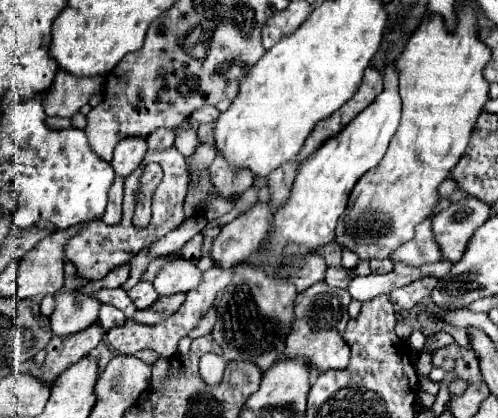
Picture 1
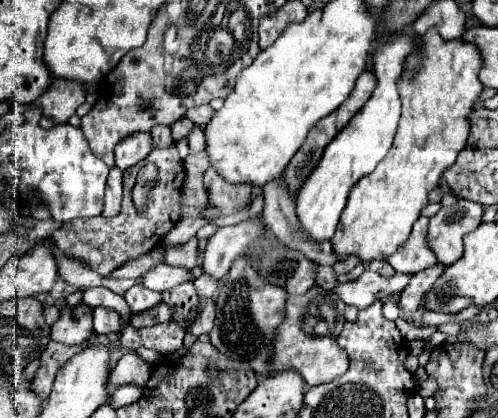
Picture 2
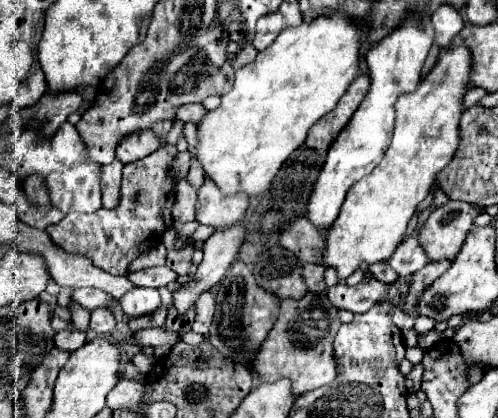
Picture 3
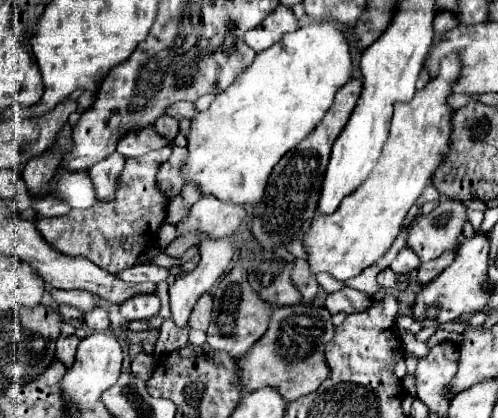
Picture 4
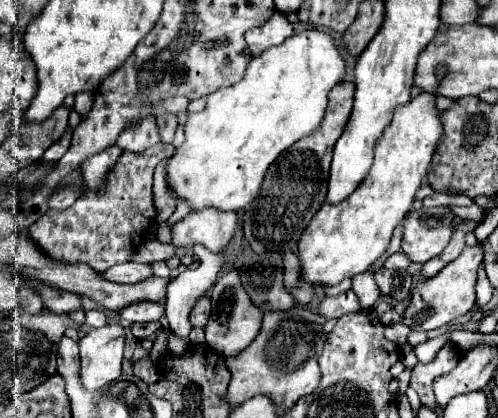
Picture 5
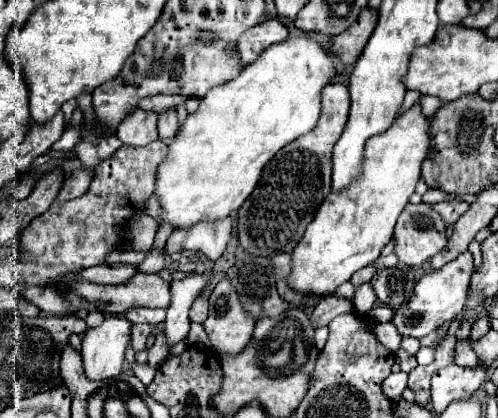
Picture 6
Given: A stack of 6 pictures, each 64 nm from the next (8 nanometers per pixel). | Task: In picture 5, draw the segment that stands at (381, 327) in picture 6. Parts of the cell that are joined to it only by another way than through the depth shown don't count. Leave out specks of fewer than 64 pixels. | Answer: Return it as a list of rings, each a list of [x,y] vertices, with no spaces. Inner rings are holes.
[[[398,322],[398,324],[390,324],[390,326],[388,326],[386,336],[388,336],[388,340],[392,340],[392,342],[396,342],[396,344],[404,344],[410,332],[412,332],[410,326],[404,326],[404,324]]]

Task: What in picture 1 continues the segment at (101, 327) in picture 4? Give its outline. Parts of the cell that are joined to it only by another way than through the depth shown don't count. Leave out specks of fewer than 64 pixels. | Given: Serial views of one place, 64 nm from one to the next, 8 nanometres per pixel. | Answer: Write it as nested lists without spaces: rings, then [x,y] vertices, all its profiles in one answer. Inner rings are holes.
[[[104,304],[104,306],[100,308],[98,322],[104,326],[104,330],[108,330],[108,328],[114,328],[114,326],[124,324],[124,322],[126,322],[126,316],[124,316],[124,312],[120,312],[116,306]]]

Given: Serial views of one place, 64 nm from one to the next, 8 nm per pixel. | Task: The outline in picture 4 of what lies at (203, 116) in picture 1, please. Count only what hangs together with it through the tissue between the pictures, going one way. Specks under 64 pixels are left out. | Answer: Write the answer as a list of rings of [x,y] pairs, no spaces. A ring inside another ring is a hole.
[[[180,102],[180,104],[172,104],[172,108],[168,110],[170,116],[174,116],[176,120],[182,120],[182,118],[194,118],[196,116],[196,106],[192,102]]]

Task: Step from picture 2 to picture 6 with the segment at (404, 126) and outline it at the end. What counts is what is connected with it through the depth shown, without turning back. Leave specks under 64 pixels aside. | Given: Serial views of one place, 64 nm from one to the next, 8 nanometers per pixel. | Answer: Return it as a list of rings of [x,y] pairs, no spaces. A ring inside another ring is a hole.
[[[420,102],[396,116],[394,124],[368,140],[364,154],[364,172],[360,180],[348,186],[342,196],[328,196],[308,224],[300,244],[292,252],[292,274],[288,284],[302,294],[334,294],[334,290],[352,278],[354,272],[372,264],[380,250],[390,242],[394,226],[416,184],[422,178],[422,164],[430,152],[432,122],[422,114]]]

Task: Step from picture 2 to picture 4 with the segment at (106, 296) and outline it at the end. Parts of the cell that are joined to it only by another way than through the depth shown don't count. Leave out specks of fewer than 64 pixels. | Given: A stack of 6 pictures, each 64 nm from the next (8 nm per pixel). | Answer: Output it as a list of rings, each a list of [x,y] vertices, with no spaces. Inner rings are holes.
[[[54,290],[54,300],[58,304],[70,304],[70,306],[76,306],[78,310],[82,310],[84,314],[94,310],[96,308],[96,300],[98,296],[92,294],[92,292],[86,292],[86,290]]]

